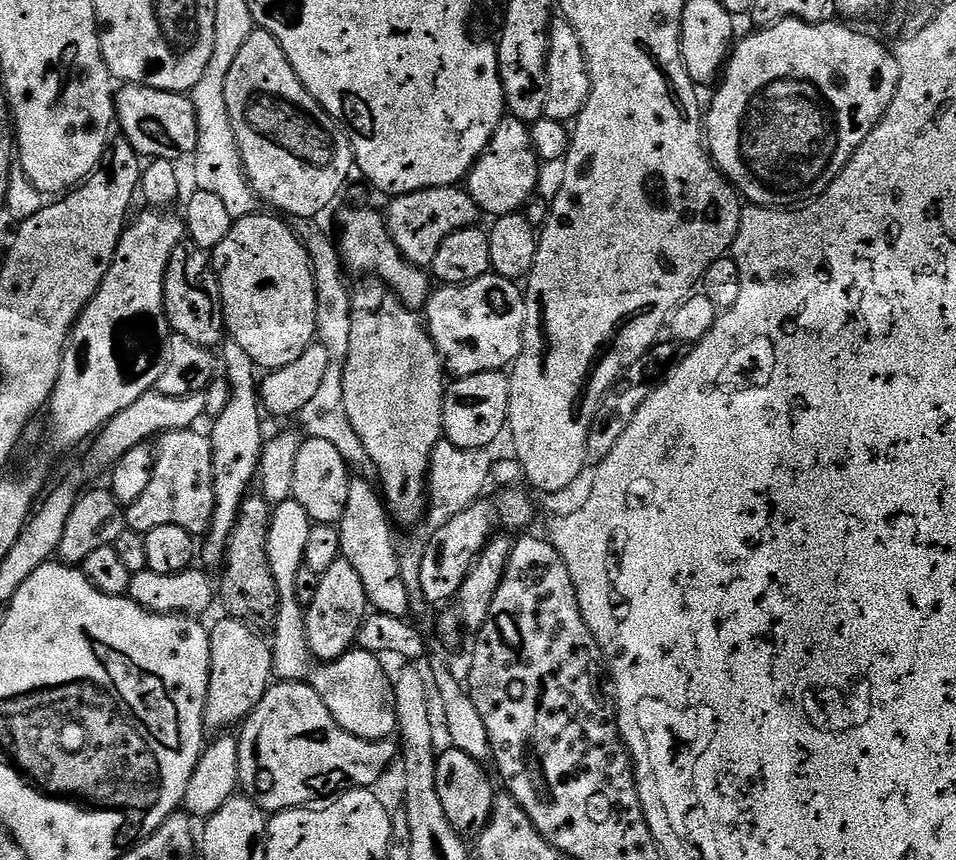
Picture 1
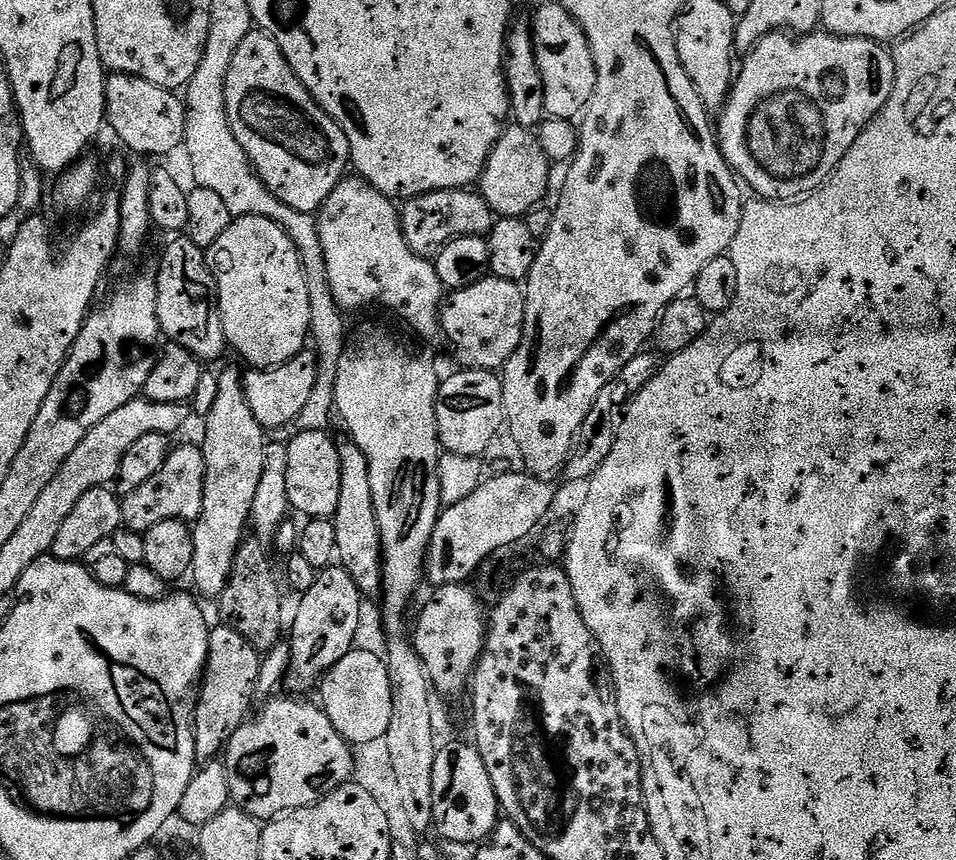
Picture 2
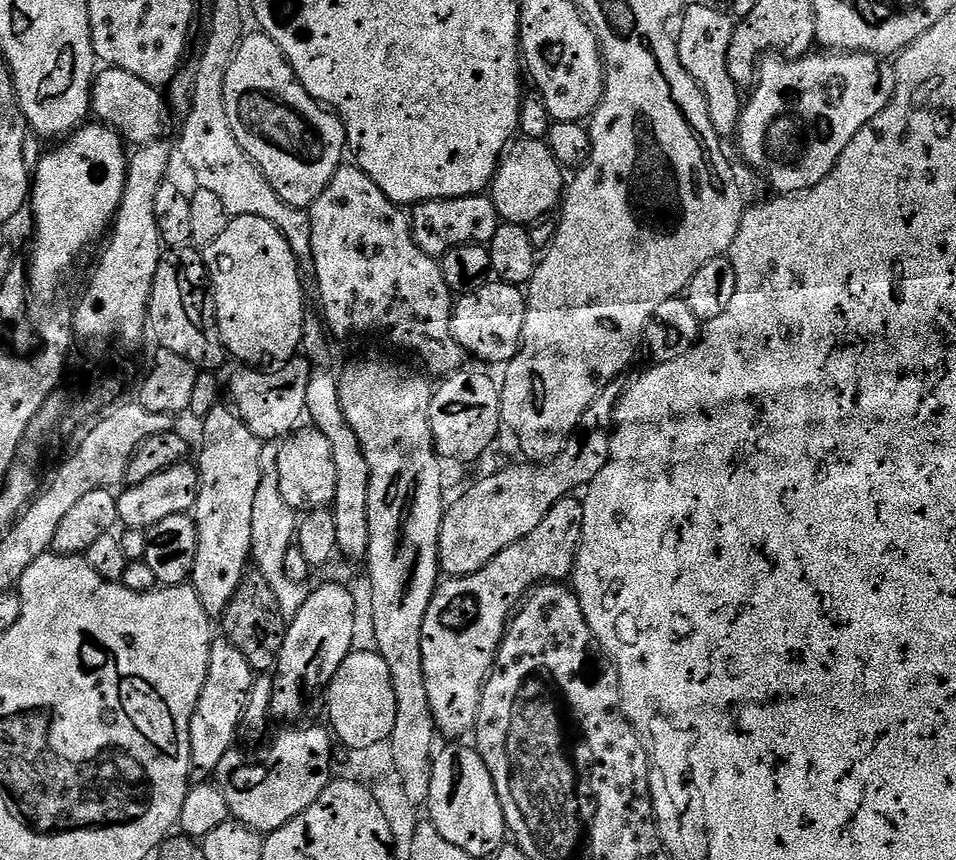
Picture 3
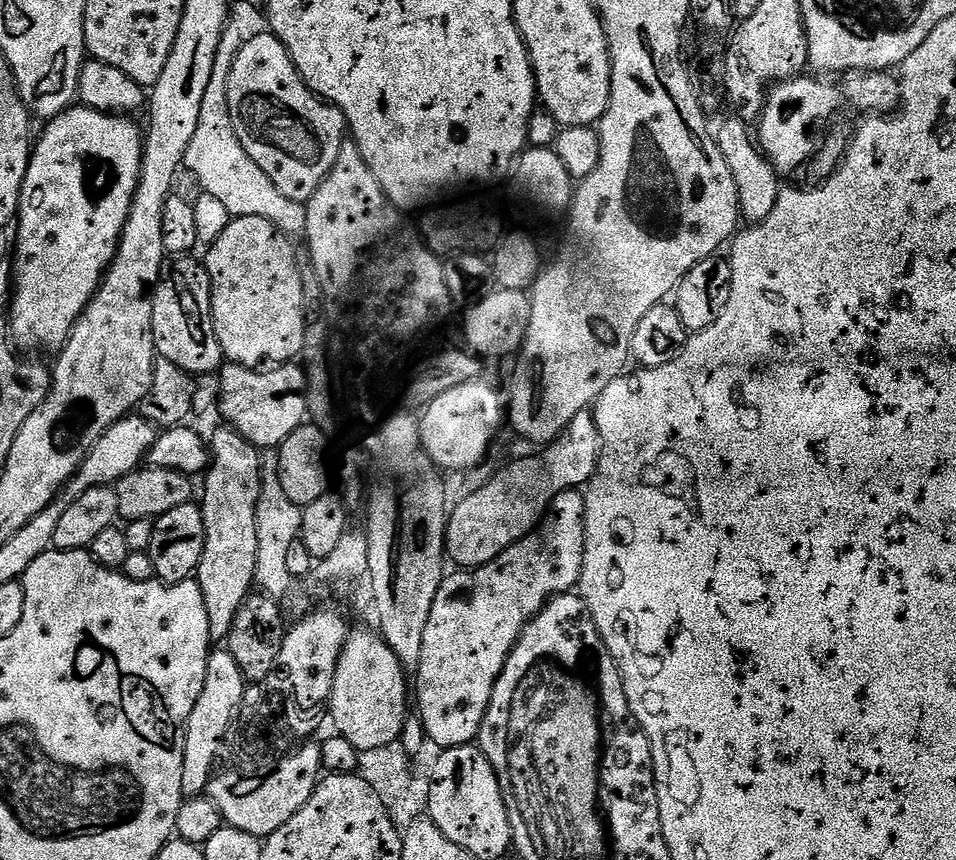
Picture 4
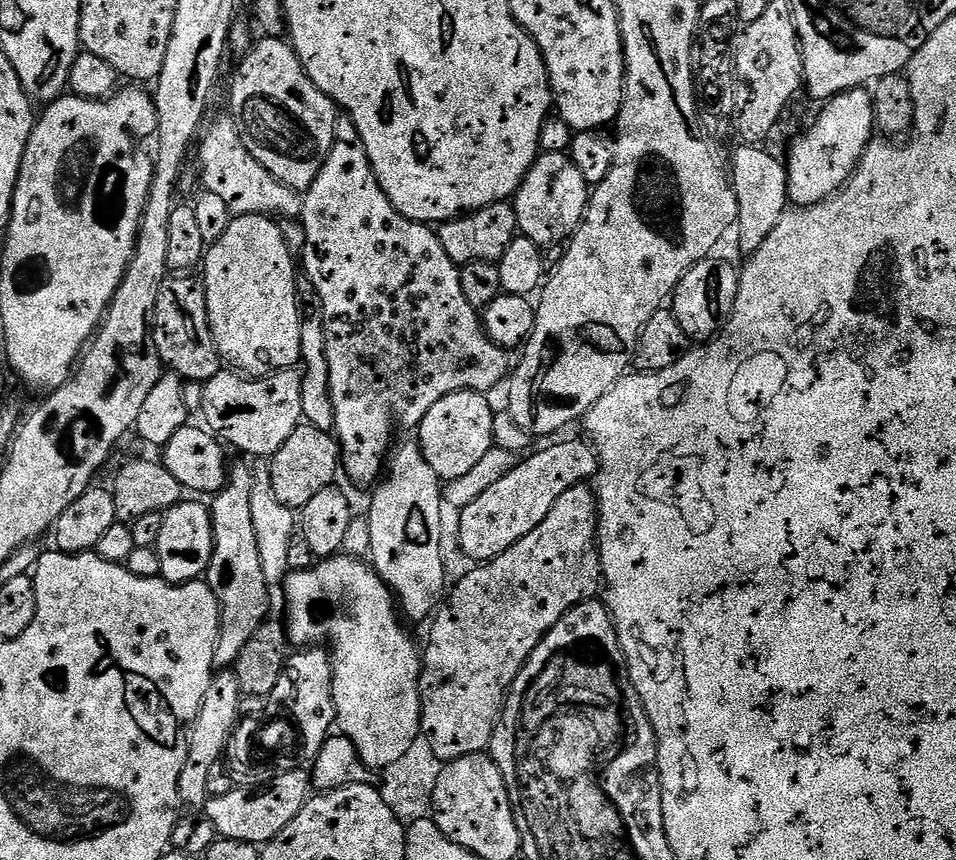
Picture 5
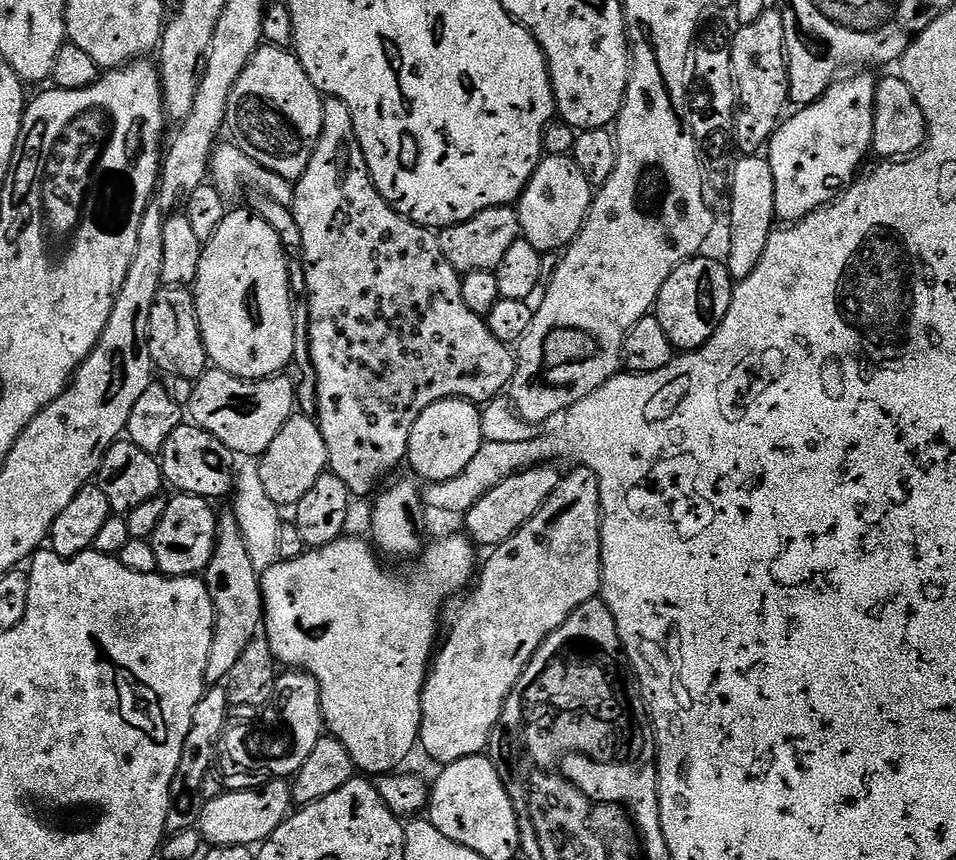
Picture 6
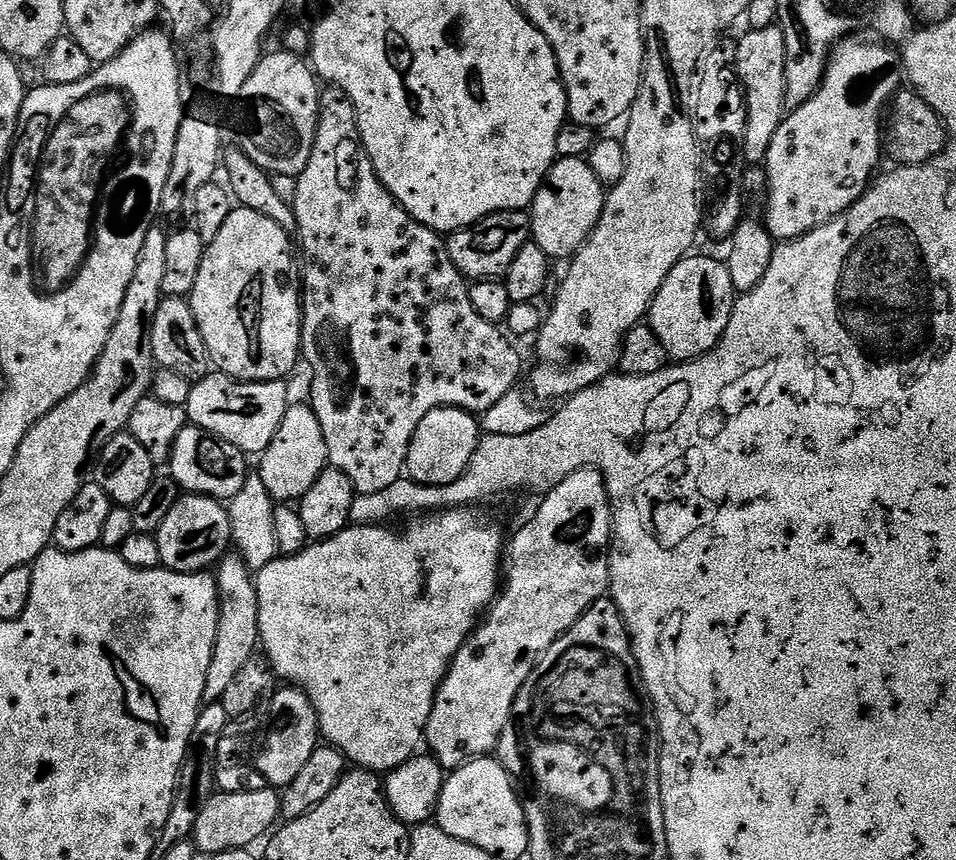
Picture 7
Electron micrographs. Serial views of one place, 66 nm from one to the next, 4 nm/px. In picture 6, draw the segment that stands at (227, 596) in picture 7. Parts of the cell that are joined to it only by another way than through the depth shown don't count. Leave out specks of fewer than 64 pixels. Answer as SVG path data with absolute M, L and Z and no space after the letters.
M232 514L221 515L216 525L216 549L206 569L208 593L216 607L216 629L212 635L210 658L206 662L206 681L216 686L227 681L246 646L261 635L264 623L264 595L260 589L261 573L250 562L242 530Z

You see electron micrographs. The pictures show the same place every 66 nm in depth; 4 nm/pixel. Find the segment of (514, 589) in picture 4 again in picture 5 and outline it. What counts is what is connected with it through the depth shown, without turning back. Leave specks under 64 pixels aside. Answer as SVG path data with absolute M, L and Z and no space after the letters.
M587 483L570 486L570 490L550 506L550 514L546 514L526 538L514 542L506 554L498 554L498 558L473 568L476 569L466 573L453 588L451 585L439 601L430 620L428 645L422 648L420 731L443 762L483 753L491 745L492 730L504 707L504 697L537 640L564 613L593 595L592 587L598 584L595 491Z

